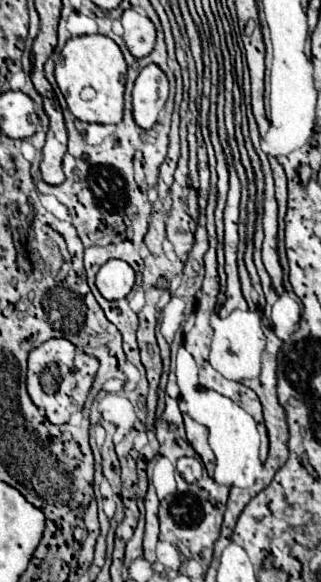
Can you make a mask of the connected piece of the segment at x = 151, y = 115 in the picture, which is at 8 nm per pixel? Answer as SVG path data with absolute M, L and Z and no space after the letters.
M157 64L145 66L133 86L133 118L141 128L147 130L157 122L167 94L169 82L165 72Z

